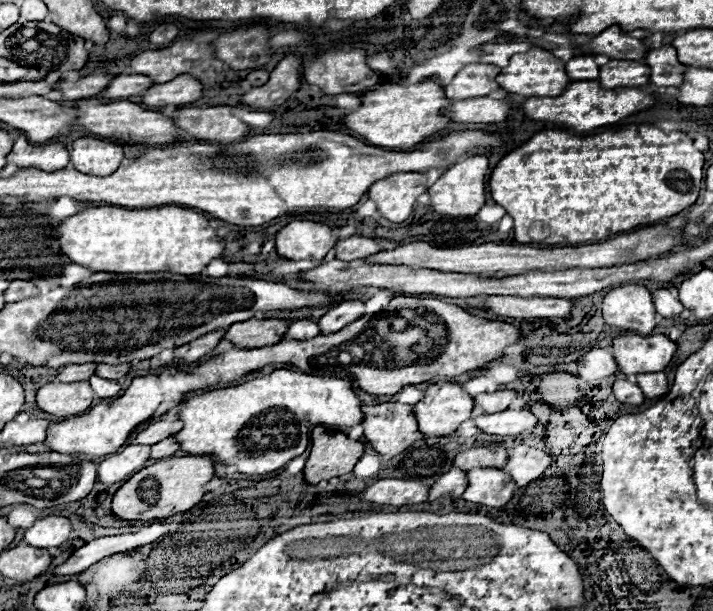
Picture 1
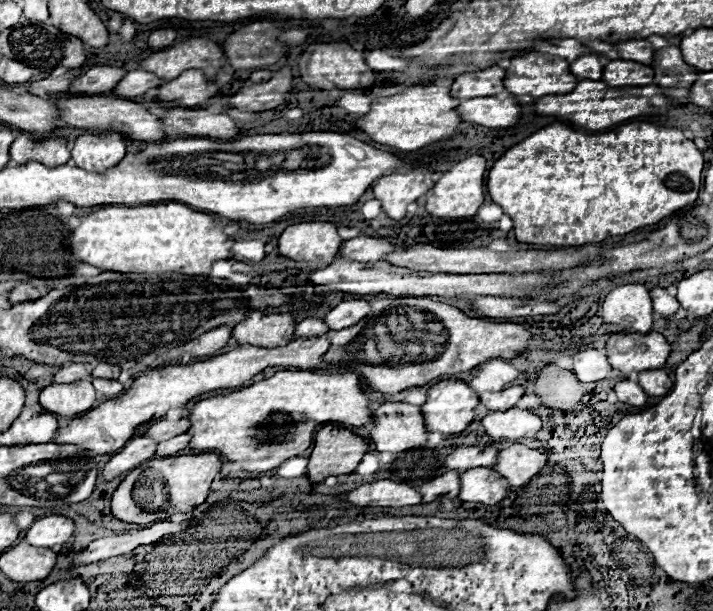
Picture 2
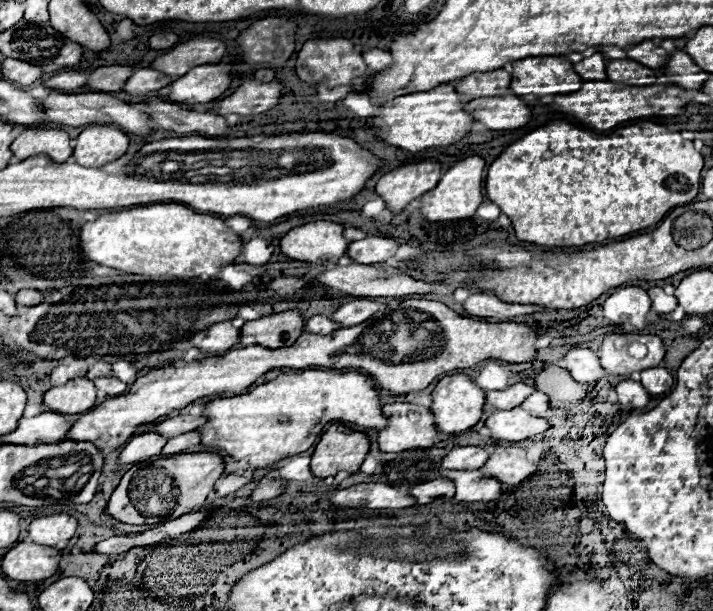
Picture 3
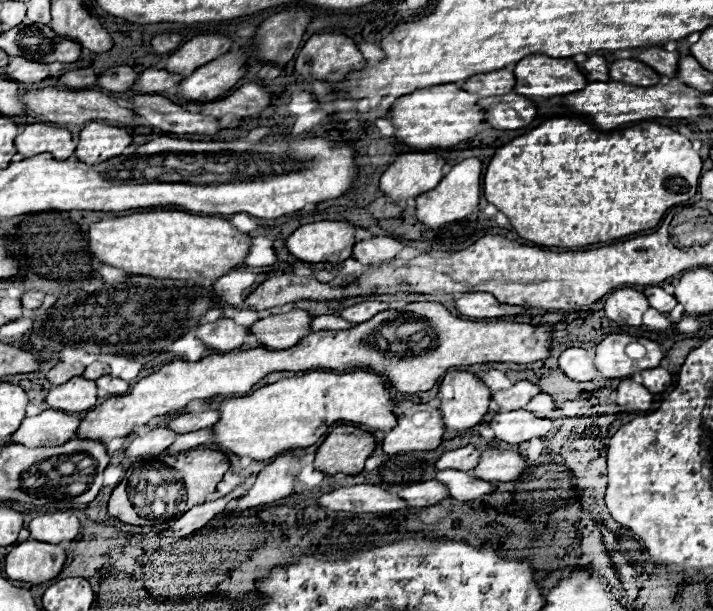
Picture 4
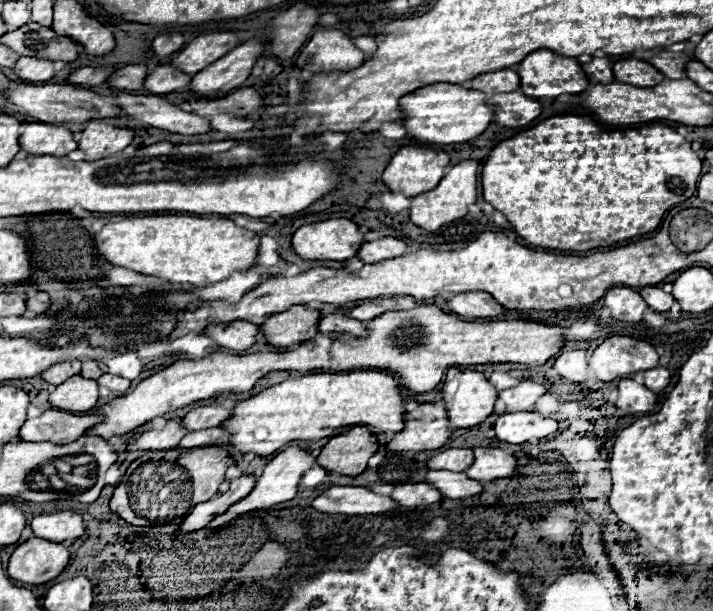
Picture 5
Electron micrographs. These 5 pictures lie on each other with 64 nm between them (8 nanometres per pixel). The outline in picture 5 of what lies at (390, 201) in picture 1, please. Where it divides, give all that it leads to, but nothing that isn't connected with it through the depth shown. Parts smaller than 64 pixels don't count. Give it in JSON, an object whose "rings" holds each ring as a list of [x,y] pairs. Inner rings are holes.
{"rings":[[[426,146],[402,148],[386,166],[382,180],[390,192],[402,192],[412,198],[438,186],[450,158]]]}

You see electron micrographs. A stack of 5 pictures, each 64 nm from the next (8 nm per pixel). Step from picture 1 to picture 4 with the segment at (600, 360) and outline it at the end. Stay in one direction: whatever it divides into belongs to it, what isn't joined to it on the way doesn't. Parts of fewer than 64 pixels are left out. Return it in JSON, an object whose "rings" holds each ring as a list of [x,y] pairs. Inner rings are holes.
{"rings":[[[568,348],[558,358],[558,368],[576,382],[590,382],[598,378],[598,370],[594,366],[592,352],[584,348]]]}

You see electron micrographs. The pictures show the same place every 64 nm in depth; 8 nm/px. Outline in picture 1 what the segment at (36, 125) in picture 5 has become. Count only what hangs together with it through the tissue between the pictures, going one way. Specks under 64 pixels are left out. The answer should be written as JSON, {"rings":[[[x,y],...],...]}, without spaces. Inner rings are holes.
{"rings":[[[24,136],[14,142],[12,152],[8,154],[8,162],[18,168],[38,166],[40,170],[62,170],[70,162],[70,154],[66,146],[48,142],[48,144],[32,144]]]}

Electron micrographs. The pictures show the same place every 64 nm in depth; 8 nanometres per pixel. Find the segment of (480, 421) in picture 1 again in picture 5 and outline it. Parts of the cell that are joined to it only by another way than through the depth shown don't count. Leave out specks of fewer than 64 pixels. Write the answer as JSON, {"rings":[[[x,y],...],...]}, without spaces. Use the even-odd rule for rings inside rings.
{"rings":[[[508,412],[498,416],[494,422],[496,438],[508,444],[522,444],[534,438],[546,438],[556,432],[558,422],[552,418],[542,418],[536,412]]]}

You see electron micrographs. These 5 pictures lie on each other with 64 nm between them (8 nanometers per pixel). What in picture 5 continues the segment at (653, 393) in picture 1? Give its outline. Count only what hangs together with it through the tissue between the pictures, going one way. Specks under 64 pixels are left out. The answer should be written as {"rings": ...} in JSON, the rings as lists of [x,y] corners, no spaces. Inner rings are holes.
{"rings":[[[656,366],[652,370],[644,372],[644,386],[652,392],[662,392],[670,384],[670,372],[662,366]]]}

